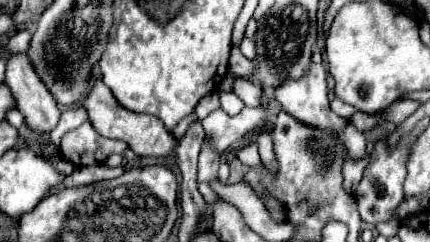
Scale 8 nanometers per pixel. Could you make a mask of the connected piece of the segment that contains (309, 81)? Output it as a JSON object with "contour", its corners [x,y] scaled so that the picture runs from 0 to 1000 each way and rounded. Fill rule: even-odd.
{"contour":[[[747,256],[747,264],[719,264],[719,289],[709,298],[709,314],[700,314],[695,331],[677,331],[667,322],[663,339],[653,339],[653,355],[640,364],[635,397],[640,413],[658,438],[663,463],[681,471],[691,496],[719,512],[719,521],[733,521],[733,529],[747,529],[747,537],[779,537],[779,545],[793,545],[802,529],[802,496],[788,488],[770,446],[765,446],[765,405],[760,405],[760,339],[756,339],[756,314],[760,314],[760,273]]]}

